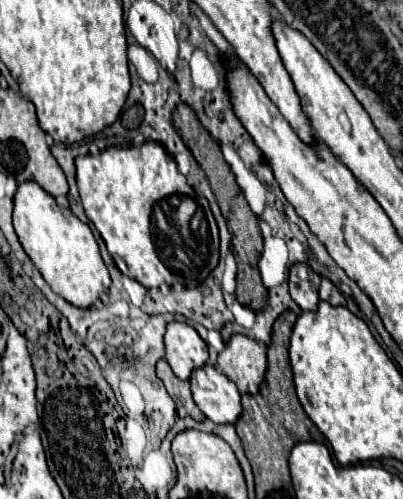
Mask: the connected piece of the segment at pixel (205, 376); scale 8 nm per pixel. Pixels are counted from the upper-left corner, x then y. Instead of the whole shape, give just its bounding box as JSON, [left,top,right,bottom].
[190,364,242,424]

